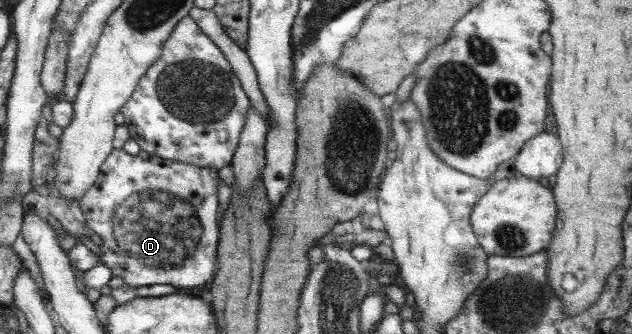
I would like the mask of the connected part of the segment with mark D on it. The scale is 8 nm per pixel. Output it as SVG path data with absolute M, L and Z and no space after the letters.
M120 149L105 158L96 182L85 192L81 207L85 225L100 239L99 265L132 288L166 285L195 288L211 279L217 249L217 173L214 167L195 167L151 156L141 159Z

